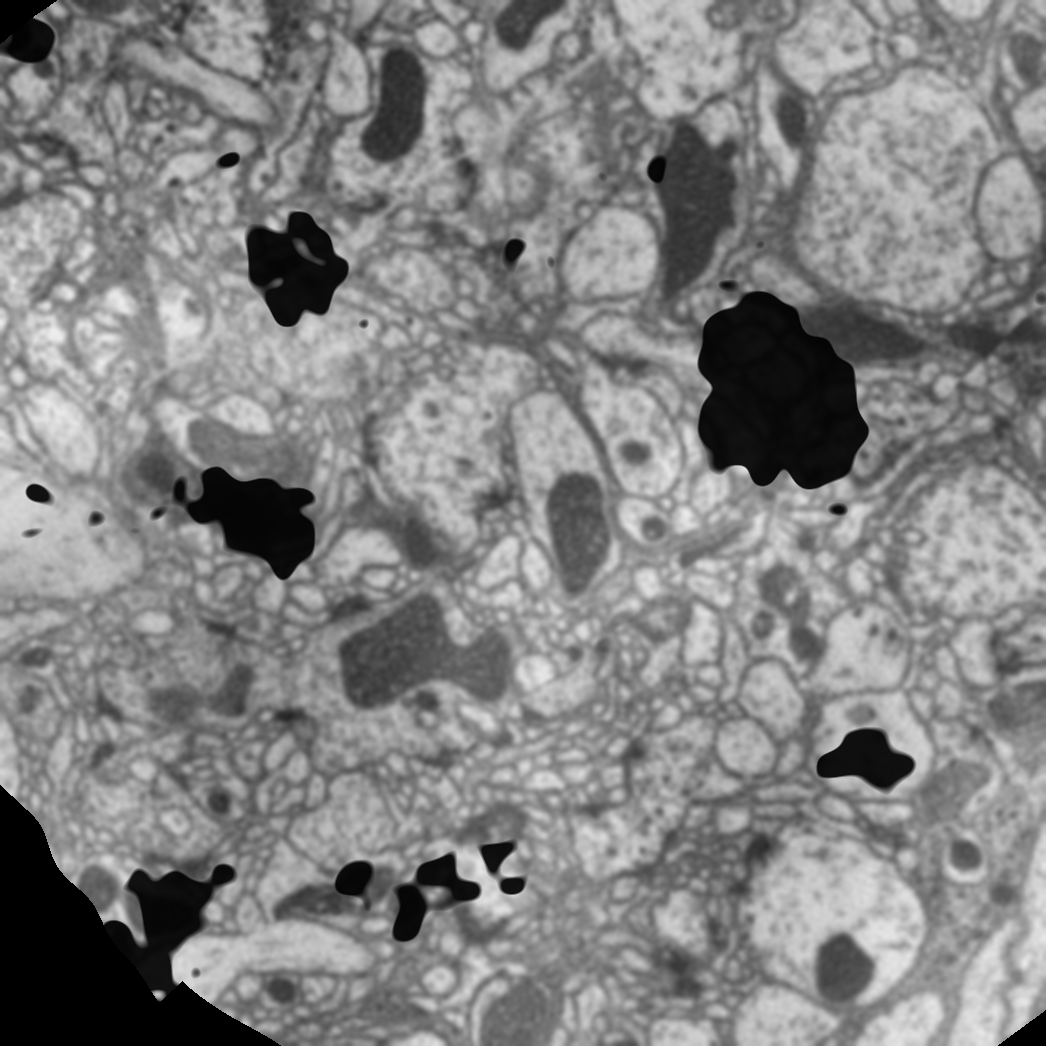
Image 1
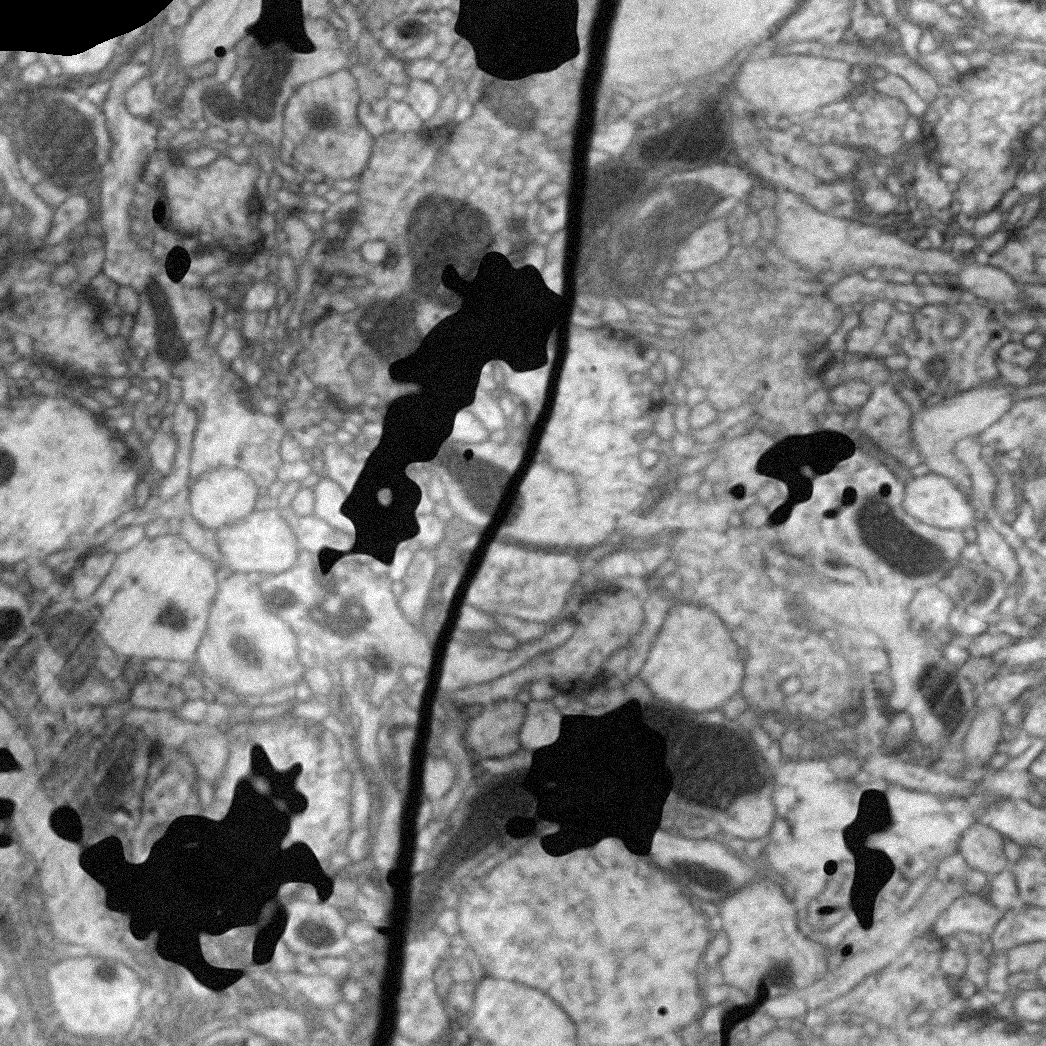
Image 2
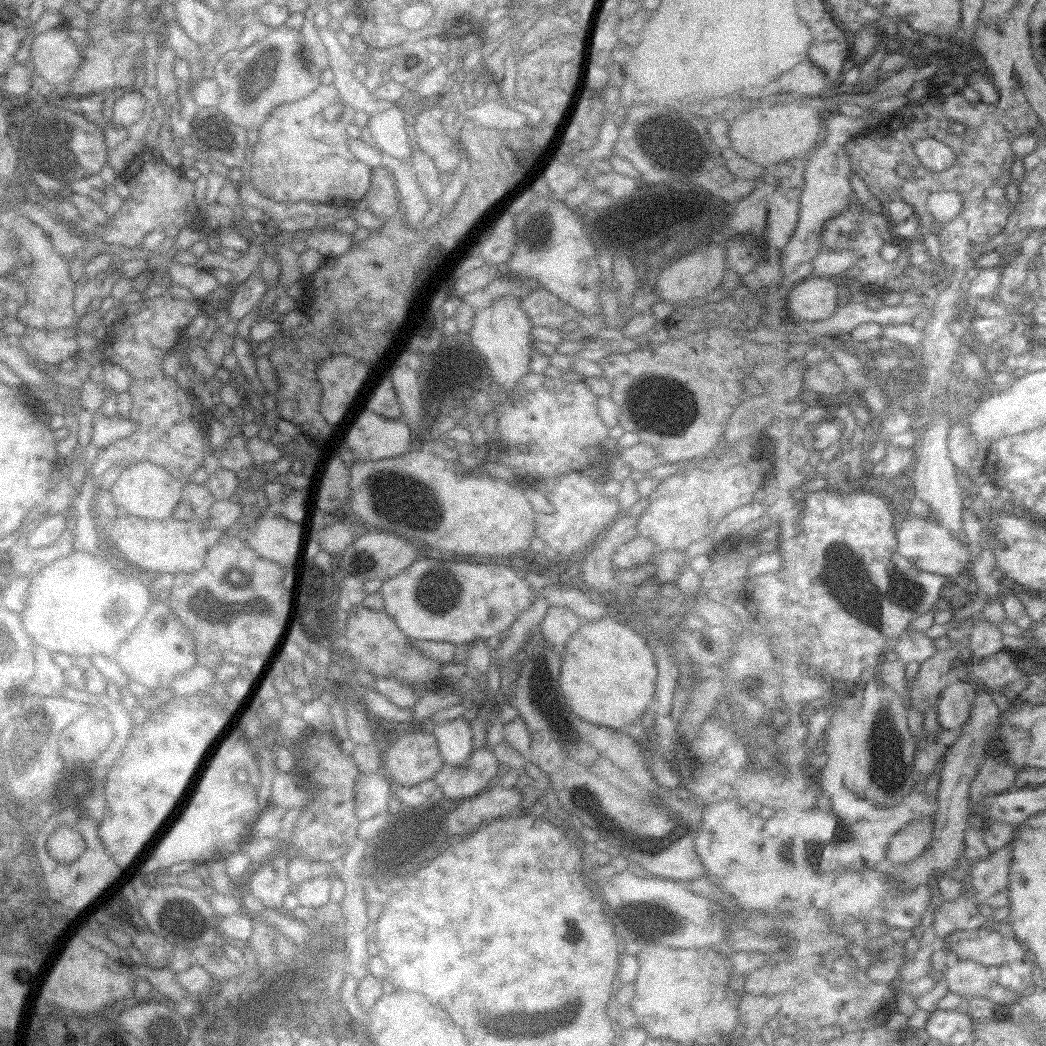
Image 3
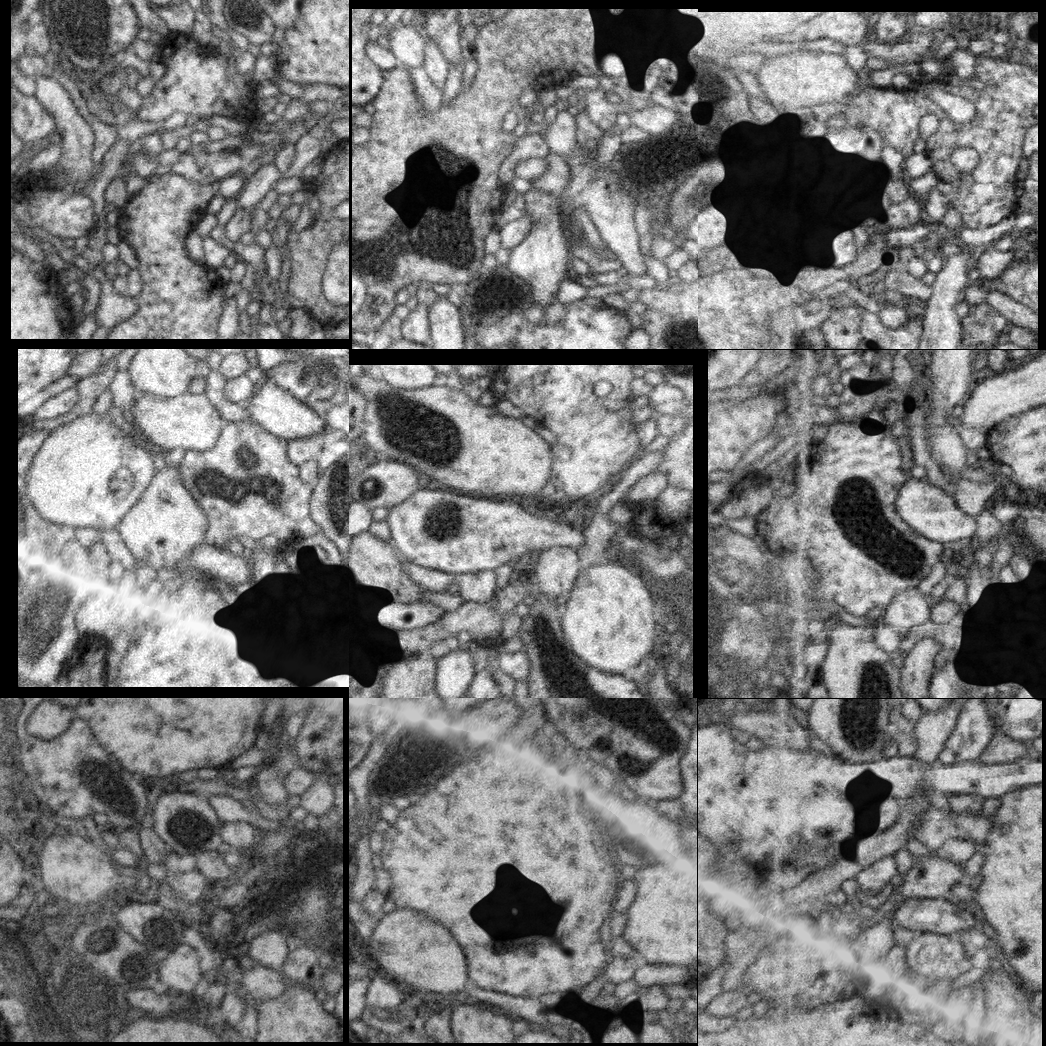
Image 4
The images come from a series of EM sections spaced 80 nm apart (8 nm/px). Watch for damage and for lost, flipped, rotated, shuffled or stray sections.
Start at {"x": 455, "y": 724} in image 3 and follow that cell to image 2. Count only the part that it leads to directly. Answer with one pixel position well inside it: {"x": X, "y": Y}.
{"x": 542, "y": 729}

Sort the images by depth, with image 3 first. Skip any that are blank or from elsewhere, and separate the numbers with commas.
3, 4, 1, 2

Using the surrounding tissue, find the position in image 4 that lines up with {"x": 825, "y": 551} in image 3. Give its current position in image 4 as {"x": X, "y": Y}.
{"x": 838, "y": 484}

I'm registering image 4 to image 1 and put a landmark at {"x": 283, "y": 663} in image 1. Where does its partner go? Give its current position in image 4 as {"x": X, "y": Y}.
{"x": 502, "y": 107}

